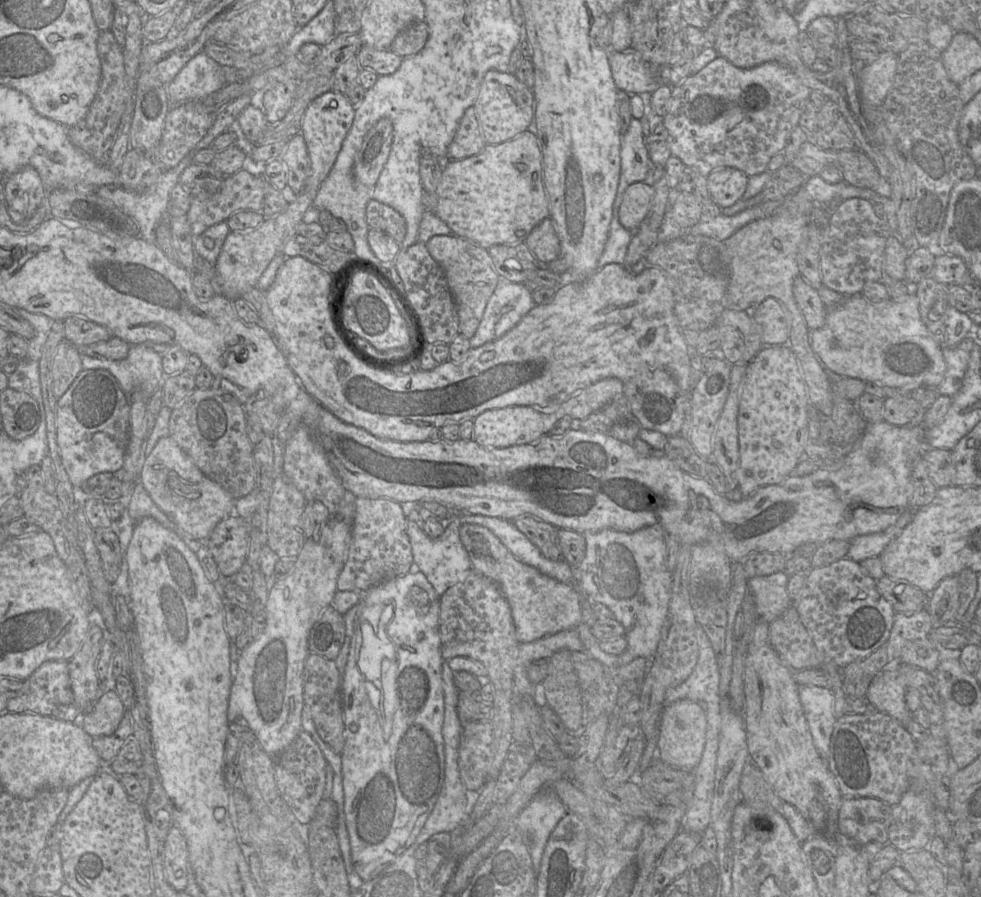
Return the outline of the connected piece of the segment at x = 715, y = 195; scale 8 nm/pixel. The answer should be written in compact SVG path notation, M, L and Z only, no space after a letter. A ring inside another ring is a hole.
M724 167L714 170L707 179L710 198L724 209L742 199L749 176L736 168Z

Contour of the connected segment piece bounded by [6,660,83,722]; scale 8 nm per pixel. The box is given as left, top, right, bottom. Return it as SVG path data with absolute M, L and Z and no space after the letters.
M64 660L44 662L24 681L22 694L8 700L7 712L35 713L63 721L78 722L83 714L80 714L74 701L68 664L68 661Z

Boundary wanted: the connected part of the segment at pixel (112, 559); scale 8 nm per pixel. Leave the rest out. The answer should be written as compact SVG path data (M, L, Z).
M97 528L95 544L99 551L105 578L111 584L117 580L124 561L124 553L116 533L110 528Z

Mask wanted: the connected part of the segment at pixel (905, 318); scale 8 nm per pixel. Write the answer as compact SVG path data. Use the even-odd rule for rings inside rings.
M915 292L880 304L870 303L863 295L846 296L845 300L834 308L828 308L825 324L812 330L811 344L816 357L833 372L864 382L878 382L884 387L899 389L904 386L931 386L938 388L942 383L946 362L943 348L938 345L922 321L919 299Z

